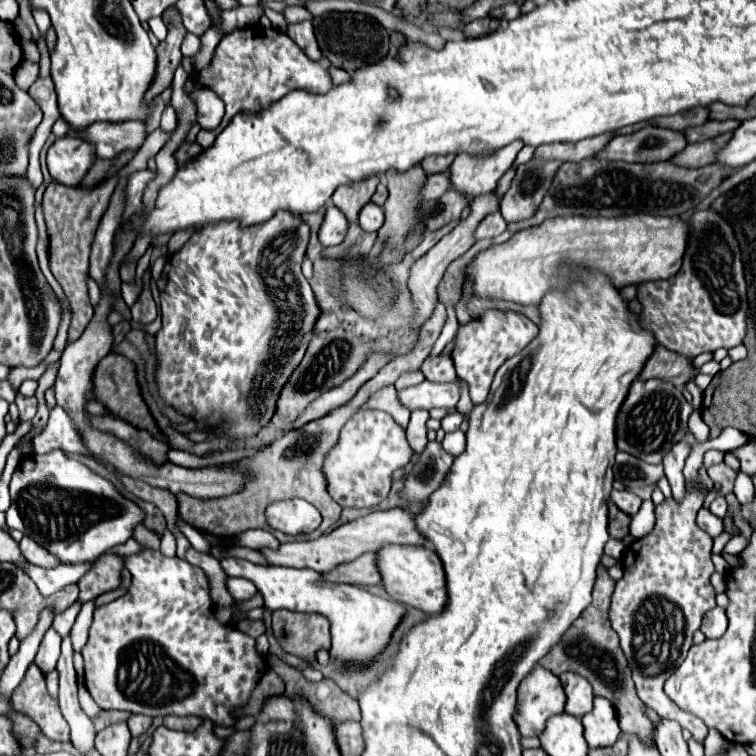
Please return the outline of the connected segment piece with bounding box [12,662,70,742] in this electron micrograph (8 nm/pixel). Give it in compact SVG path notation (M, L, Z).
M34 662L26 672L24 682L12 694L12 708L16 712L28 714L50 740L70 742L68 722L58 708L58 700L52 698L46 690L44 672Z

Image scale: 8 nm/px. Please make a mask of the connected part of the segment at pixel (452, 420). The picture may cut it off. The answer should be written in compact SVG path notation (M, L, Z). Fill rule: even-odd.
M452 412L452 414L448 414L446 418L442 418L442 430L444 432L452 432L452 430L458 430L460 428L460 424L462 424L462 420L464 420L464 414L460 414L460 412Z

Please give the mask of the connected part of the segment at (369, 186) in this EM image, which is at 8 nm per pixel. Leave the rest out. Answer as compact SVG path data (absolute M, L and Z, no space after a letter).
M374 176L374 178L368 178L368 180L360 182L360 184L354 184L354 186L340 186L334 192L332 202L334 202L336 208L340 208L340 212L344 212L348 222L356 222L362 206L368 204L372 194L376 192L378 182L380 180Z

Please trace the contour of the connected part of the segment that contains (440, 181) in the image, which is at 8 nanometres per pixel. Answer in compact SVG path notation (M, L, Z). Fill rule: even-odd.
M432 174L422 186L422 200L436 200L450 188L448 174Z

